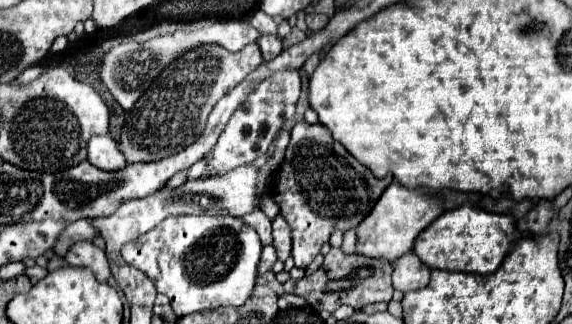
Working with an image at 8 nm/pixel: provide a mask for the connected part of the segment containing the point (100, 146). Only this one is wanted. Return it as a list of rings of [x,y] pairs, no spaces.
[[[111,135],[91,137],[87,151],[89,151],[87,161],[91,165],[103,169],[103,171],[119,171],[127,165],[123,153],[119,151],[119,147],[117,147],[117,143],[113,141]]]

